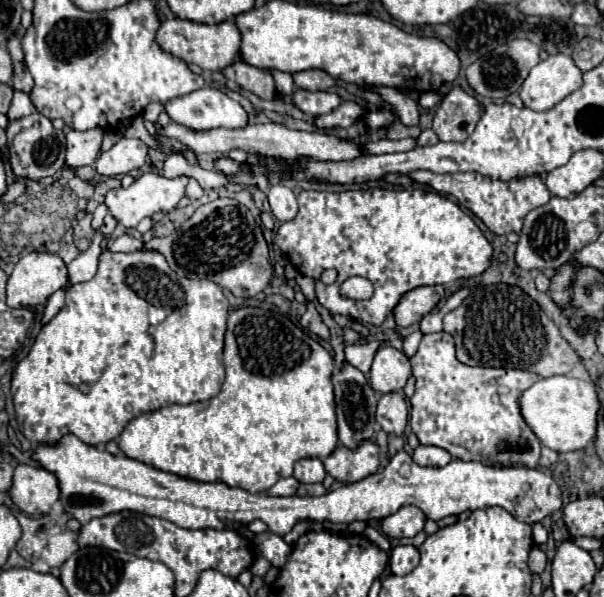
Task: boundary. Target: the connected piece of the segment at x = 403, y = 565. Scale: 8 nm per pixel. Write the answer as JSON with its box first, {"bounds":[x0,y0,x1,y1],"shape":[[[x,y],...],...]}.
{"bounds":[390,546,420,576],"shape":[[[396,546],[390,552],[390,570],[396,576],[406,576],[420,562],[420,554],[414,546]]]}

